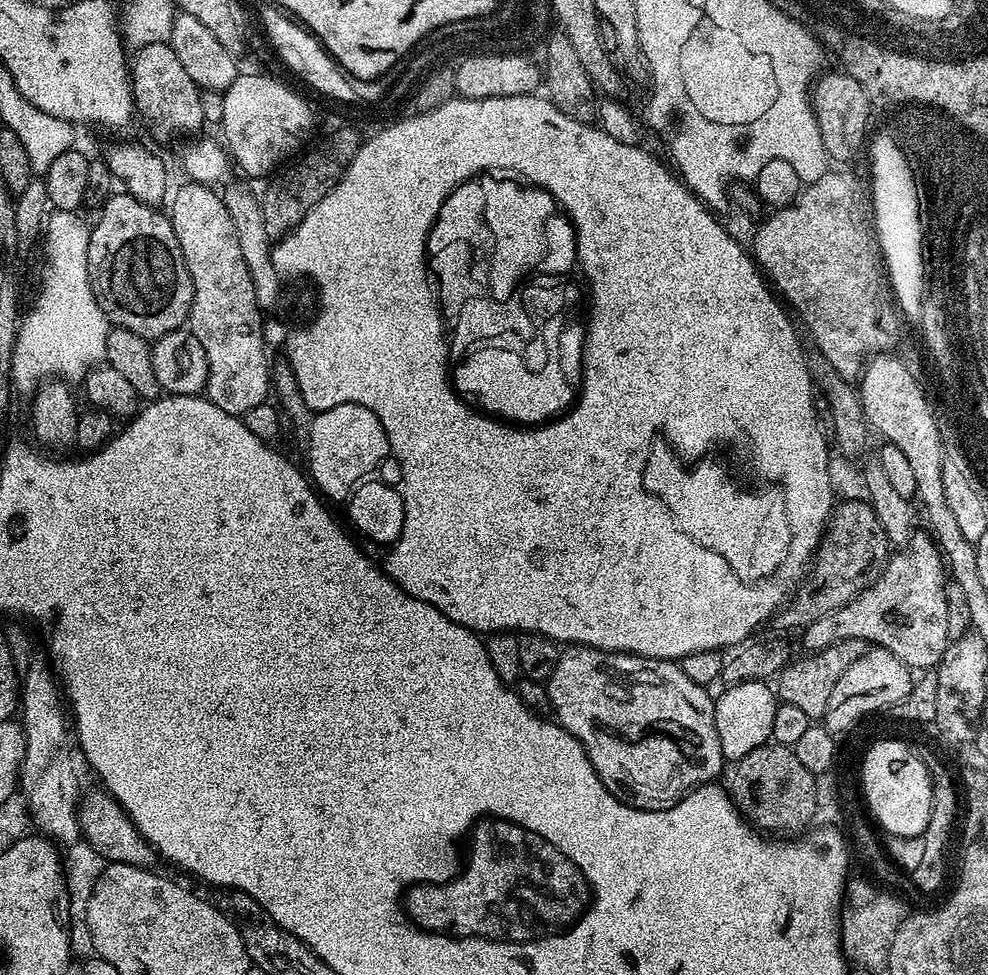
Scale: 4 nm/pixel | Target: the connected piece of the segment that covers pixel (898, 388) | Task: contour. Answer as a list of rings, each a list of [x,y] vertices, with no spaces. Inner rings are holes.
[[[876,354],[865,363],[858,377],[860,404],[864,408],[864,419],[873,429],[884,435],[889,444],[898,446],[910,461],[916,483],[915,499],[920,500],[928,520],[932,523],[931,533],[941,551],[950,548],[960,540],[956,532],[958,522],[951,518],[950,506],[946,503],[946,490],[942,487],[942,458],[946,451],[944,440],[940,437],[940,424],[924,397],[922,384],[912,384],[908,372],[900,368],[900,358],[892,354]]]

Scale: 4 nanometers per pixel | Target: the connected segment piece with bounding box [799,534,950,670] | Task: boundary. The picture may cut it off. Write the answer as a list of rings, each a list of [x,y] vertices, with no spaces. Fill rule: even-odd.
[[[913,534],[908,543],[893,551],[880,576],[846,606],[814,618],[799,633],[803,651],[821,652],[843,640],[862,640],[877,648],[890,650],[910,670],[935,669],[947,650],[950,637],[946,626],[946,564],[933,537]]]

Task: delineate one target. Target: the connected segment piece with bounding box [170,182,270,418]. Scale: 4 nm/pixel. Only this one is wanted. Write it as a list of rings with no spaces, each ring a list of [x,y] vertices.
[[[184,182],[184,185],[171,197],[172,212],[170,219],[174,226],[174,234],[178,238],[178,246],[182,246],[182,258],[186,262],[186,270],[190,270],[190,278],[194,286],[192,309],[188,315],[187,327],[202,342],[202,350],[206,350],[208,363],[207,399],[218,406],[218,410],[226,410],[226,414],[244,417],[246,410],[254,410],[254,406],[265,403],[270,396],[270,359],[266,347],[264,332],[266,323],[260,315],[262,309],[255,297],[254,282],[251,281],[250,270],[238,244],[230,213],[224,205],[223,195],[207,184]]]

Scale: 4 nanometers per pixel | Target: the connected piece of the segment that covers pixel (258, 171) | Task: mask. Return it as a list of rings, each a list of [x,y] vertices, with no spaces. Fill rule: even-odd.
[[[240,74],[222,93],[225,100],[219,124],[224,130],[222,140],[235,167],[237,164],[248,176],[264,176],[272,171],[275,173],[281,167],[279,164],[287,156],[295,157],[312,136],[316,116],[311,106],[290,85],[272,76],[262,77],[260,92],[252,93],[251,78]]]

